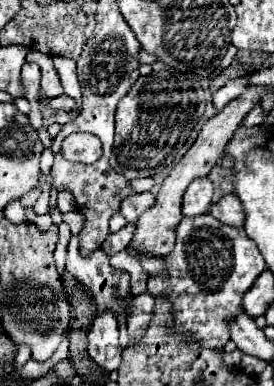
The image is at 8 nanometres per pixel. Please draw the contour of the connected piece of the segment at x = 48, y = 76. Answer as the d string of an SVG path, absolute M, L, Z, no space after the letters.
M29 51L25 60L33 61L41 67L41 91L43 91L43 95L45 97L59 97L61 85L59 85L59 77L55 73L51 57L41 53L41 51Z

